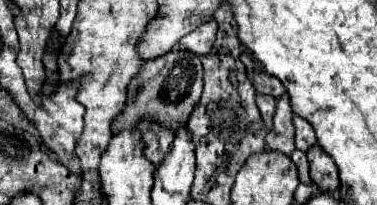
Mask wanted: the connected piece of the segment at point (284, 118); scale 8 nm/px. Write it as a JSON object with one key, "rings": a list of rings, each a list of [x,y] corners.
{"rings":[[[283,95],[277,103],[275,113],[275,125],[265,137],[265,149],[267,151],[279,151],[283,155],[291,155],[295,151],[293,141],[293,111],[289,105],[289,97]]]}

